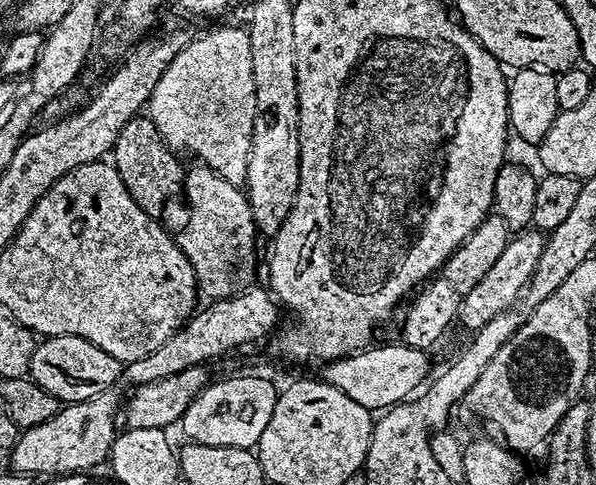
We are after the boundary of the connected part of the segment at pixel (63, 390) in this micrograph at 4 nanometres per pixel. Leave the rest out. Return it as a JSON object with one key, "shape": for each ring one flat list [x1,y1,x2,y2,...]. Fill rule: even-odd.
{"shape":[[62,334,56,338,44,337,36,345,29,367,30,381,49,392,60,403,87,402,98,394,106,394,121,378,121,364,109,352,97,348,81,336]]}

